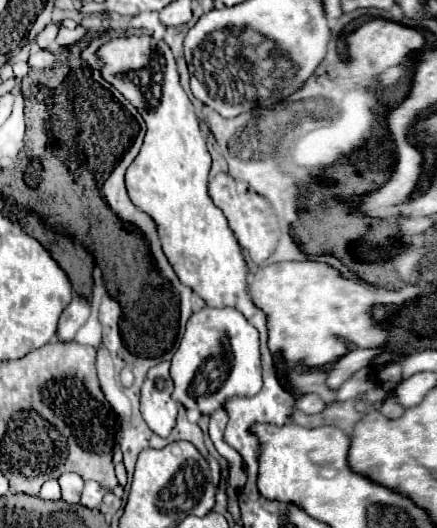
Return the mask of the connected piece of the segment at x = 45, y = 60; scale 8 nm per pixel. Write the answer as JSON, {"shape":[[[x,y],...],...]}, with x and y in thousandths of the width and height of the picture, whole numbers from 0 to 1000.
{"shape":[[[96,93],[66,108],[64,119],[76,131],[103,131],[126,116],[121,98]]]}

